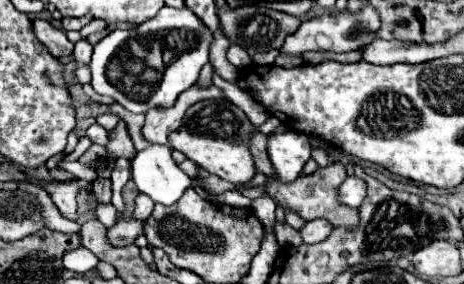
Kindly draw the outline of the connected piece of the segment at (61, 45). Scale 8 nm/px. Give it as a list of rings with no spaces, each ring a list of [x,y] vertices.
[[[34,20],[32,22],[32,30],[34,30],[36,38],[50,50],[52,56],[60,58],[60,56],[70,56],[72,54],[74,44],[66,38],[64,30],[56,30],[46,20]]]

